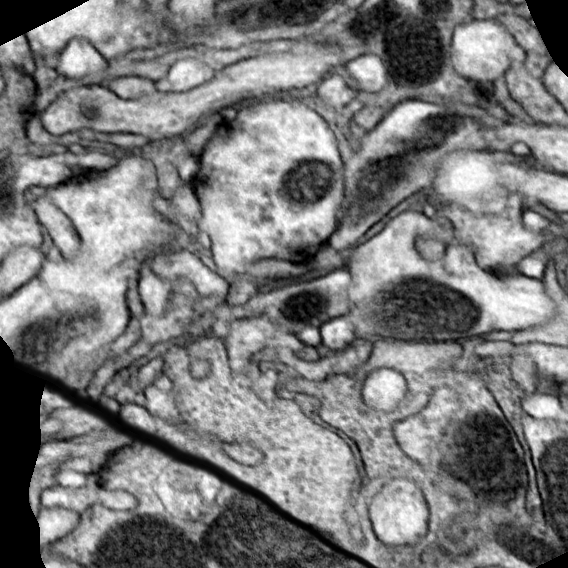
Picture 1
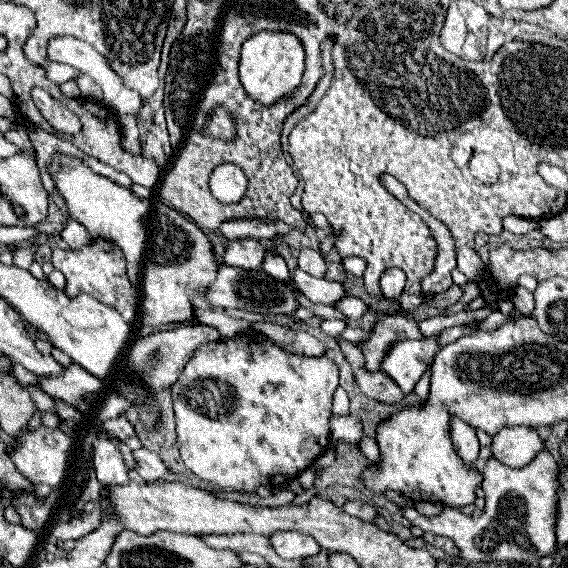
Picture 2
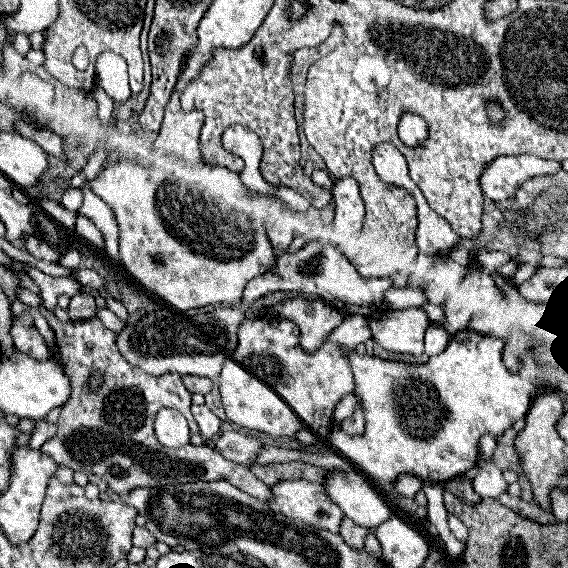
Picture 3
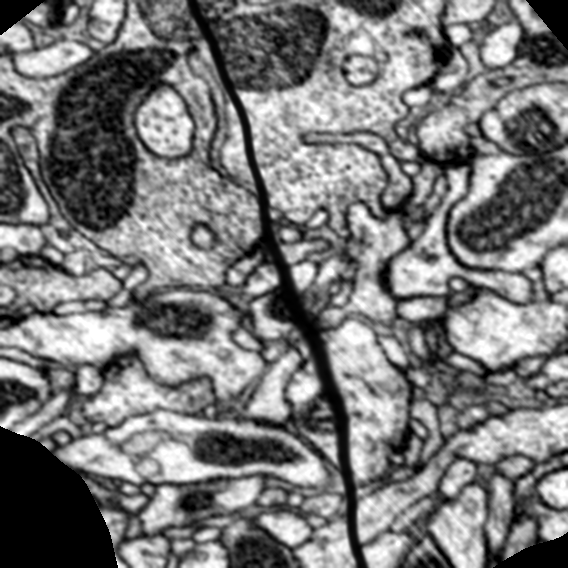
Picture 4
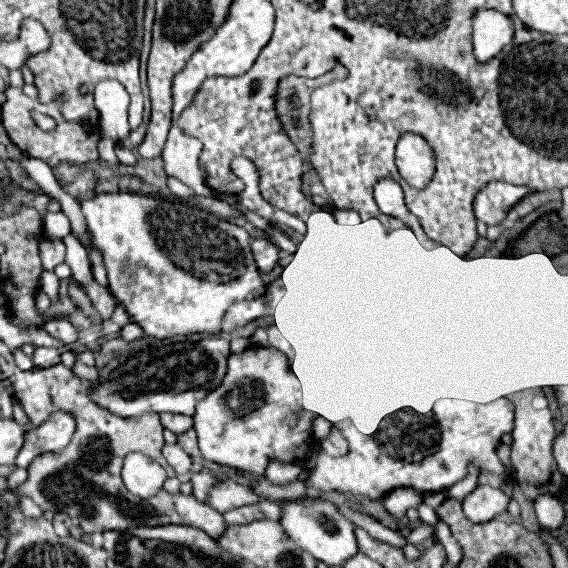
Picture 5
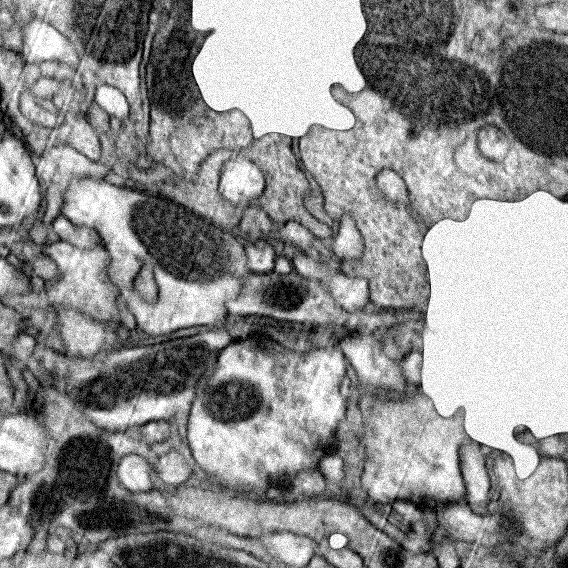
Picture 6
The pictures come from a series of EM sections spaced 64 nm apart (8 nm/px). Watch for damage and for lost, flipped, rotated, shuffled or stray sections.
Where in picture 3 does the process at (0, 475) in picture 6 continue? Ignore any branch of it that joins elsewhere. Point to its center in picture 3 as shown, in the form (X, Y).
(43, 432)

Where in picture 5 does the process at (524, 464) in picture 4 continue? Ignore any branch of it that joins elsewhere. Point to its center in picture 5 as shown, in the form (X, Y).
(317, 527)

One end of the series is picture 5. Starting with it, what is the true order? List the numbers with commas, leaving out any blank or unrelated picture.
5, 3, 6, 1, 2, 4

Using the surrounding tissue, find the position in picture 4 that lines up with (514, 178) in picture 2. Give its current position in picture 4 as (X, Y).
(388, 59)

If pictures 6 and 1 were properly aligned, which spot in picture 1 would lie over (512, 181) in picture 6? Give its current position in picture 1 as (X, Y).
(158, 476)

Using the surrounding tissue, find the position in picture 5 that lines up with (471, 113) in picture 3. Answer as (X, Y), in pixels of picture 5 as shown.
(469, 143)

